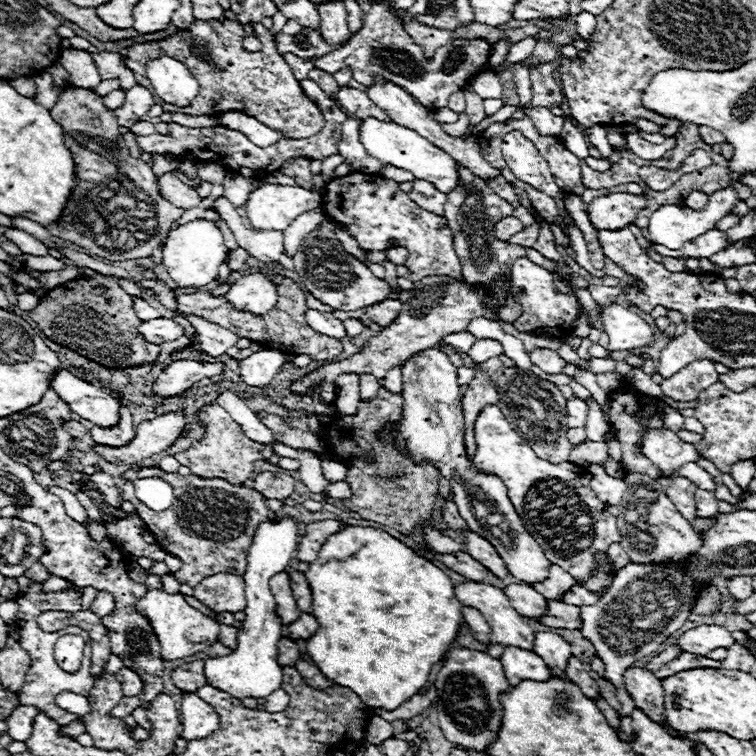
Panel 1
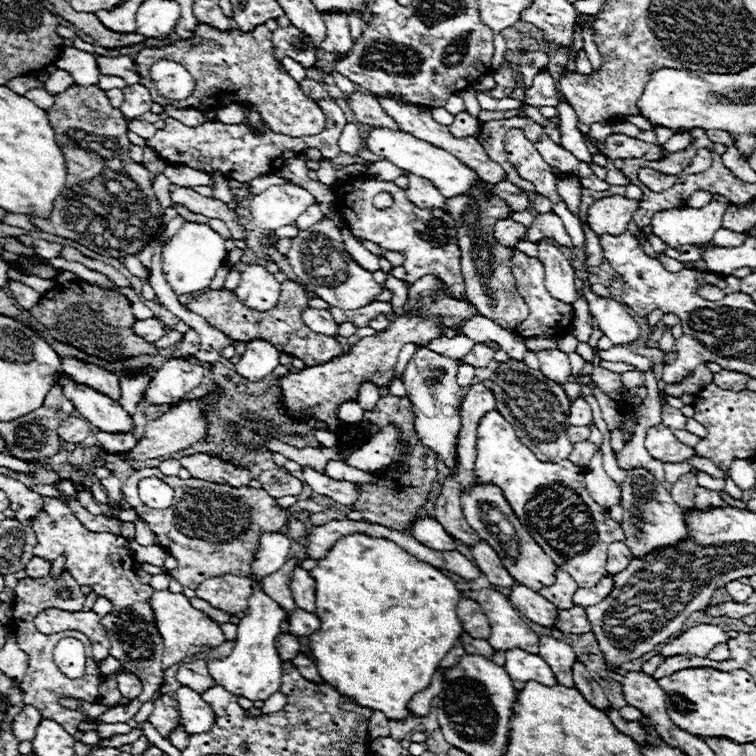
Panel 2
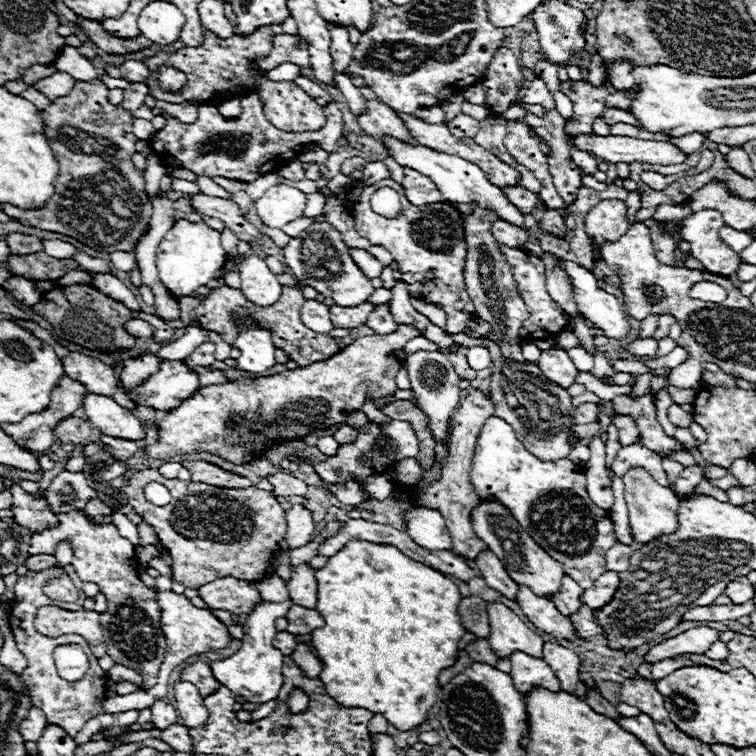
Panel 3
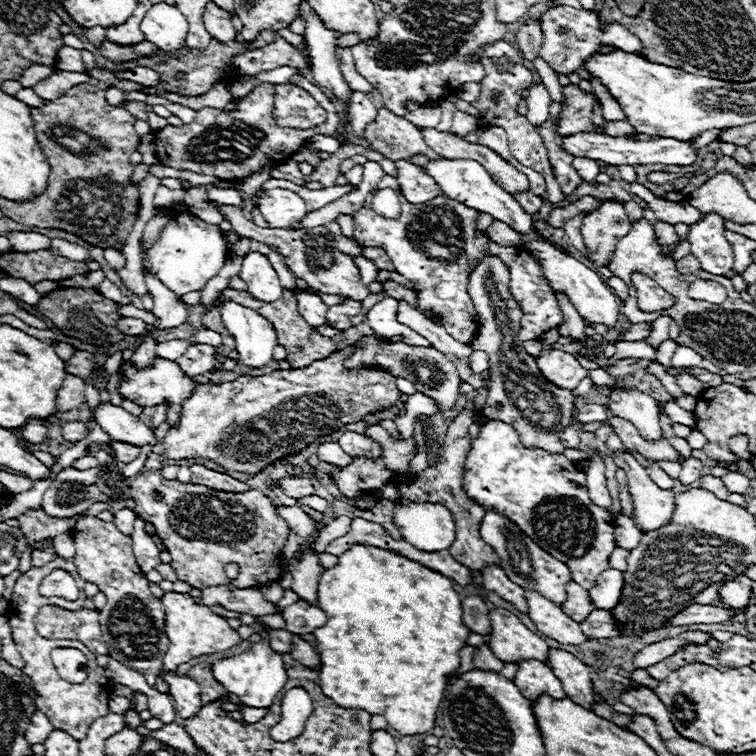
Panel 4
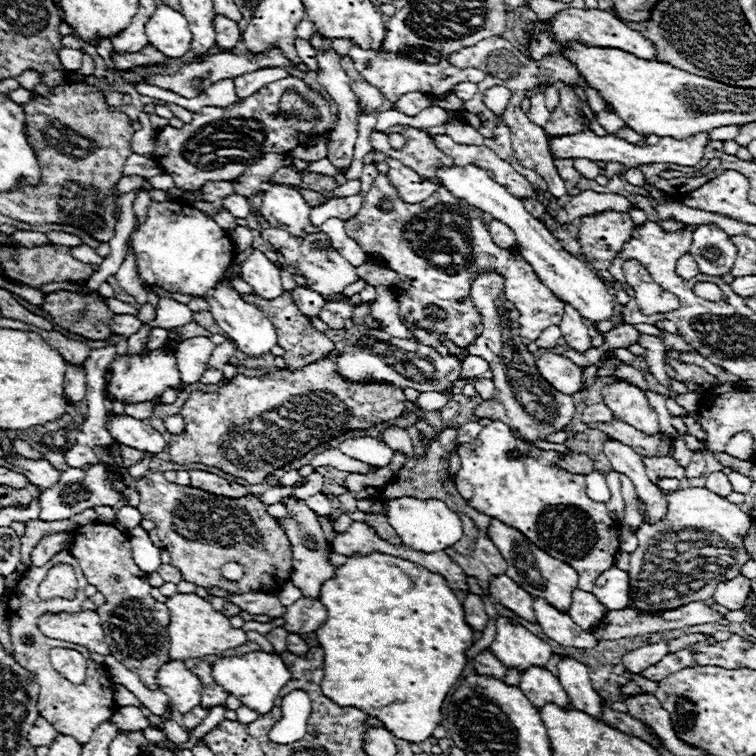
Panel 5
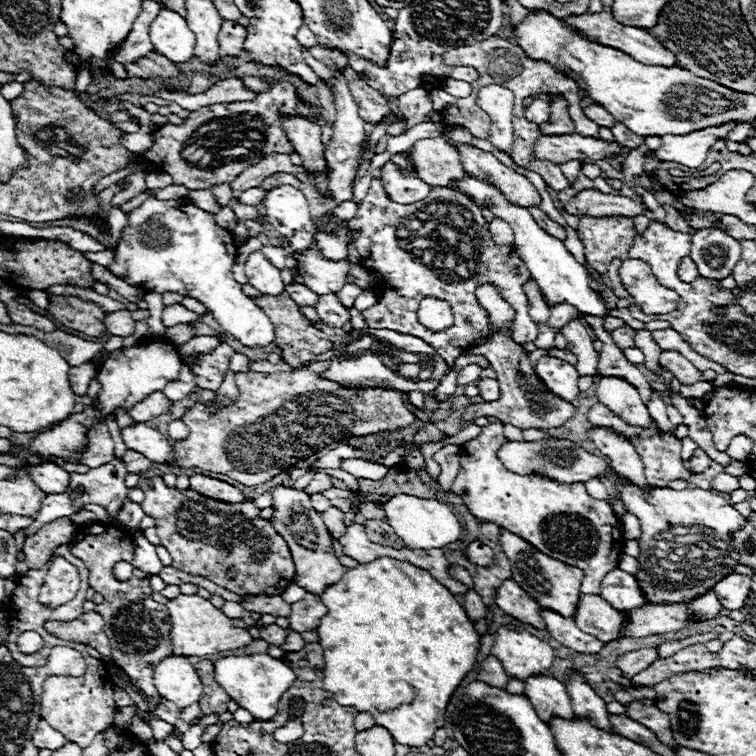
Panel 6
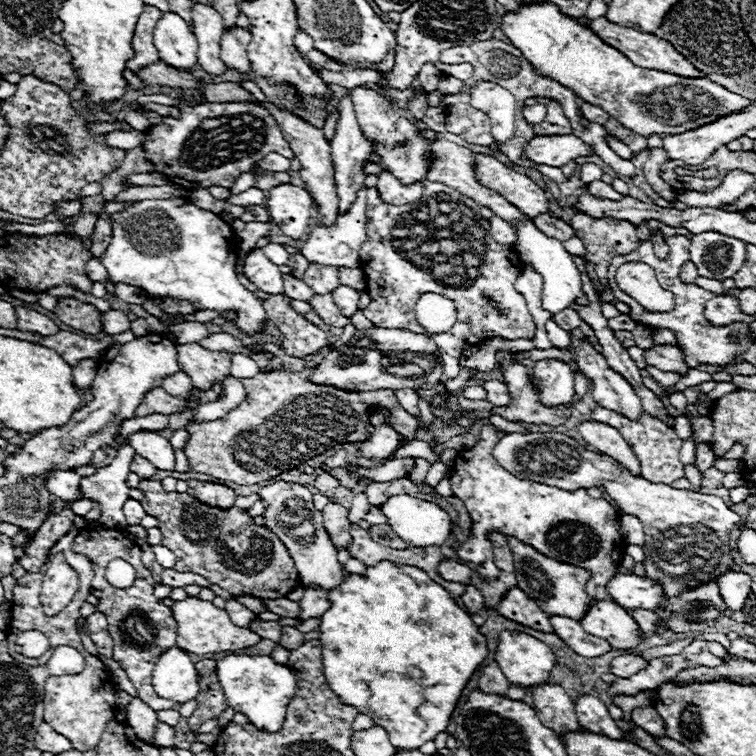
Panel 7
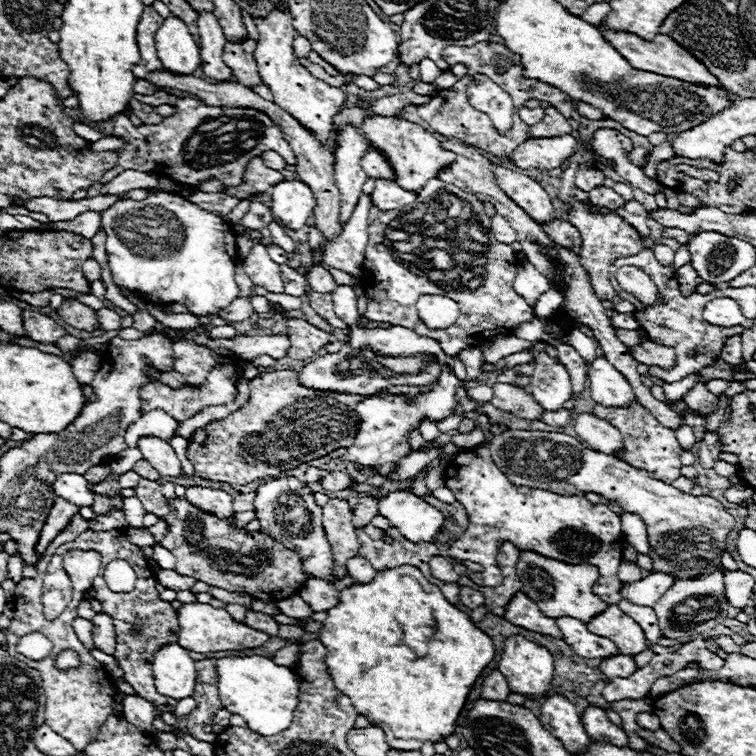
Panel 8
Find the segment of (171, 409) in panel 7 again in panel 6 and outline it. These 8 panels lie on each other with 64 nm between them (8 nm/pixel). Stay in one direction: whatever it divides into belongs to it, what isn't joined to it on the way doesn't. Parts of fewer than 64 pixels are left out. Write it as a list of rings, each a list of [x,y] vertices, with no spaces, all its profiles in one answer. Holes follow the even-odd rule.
[[[160,390],[160,392],[154,392],[152,396],[144,398],[144,400],[142,400],[140,404],[136,404],[136,408],[132,408],[128,414],[130,414],[134,420],[138,420],[138,422],[148,422],[148,420],[152,420],[152,418],[168,412],[170,406],[172,406],[172,400],[168,400],[168,398],[164,396],[164,392]]]

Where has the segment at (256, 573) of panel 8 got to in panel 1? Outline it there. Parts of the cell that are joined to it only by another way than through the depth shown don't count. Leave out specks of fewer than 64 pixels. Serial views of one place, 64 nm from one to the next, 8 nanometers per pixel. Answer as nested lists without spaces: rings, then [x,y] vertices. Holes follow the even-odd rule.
[[[144,468],[136,474],[142,476],[156,476],[166,480],[174,488],[174,504],[164,512],[154,512],[142,504],[136,494],[132,482],[126,482],[120,486],[122,498],[132,502],[136,508],[136,514],[144,520],[146,528],[156,536],[156,542],[172,556],[178,556],[182,560],[182,568],[174,574],[180,584],[196,586],[206,576],[214,574],[238,574],[242,576],[246,570],[246,556],[254,540],[254,532],[258,524],[272,520],[274,512],[268,508],[268,500],[246,486],[232,486],[224,480],[210,480],[200,478],[194,474],[180,476],[180,474],[166,474],[160,468]]]

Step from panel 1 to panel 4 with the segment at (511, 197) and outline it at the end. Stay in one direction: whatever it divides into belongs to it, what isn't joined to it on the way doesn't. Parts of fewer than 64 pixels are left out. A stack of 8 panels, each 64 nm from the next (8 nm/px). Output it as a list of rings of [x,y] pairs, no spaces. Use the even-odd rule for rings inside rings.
[[[520,192],[520,194],[514,194],[514,196],[516,196],[516,200],[520,200],[520,206],[524,206],[528,214],[534,216],[534,214],[540,212],[540,208],[542,208],[542,198],[540,196],[536,196],[532,192]]]

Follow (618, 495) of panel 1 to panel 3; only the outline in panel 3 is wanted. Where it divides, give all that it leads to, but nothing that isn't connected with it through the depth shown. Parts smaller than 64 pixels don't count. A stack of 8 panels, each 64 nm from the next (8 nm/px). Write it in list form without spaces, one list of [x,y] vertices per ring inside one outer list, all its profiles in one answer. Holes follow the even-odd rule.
[[[594,438],[590,444],[590,460],[586,462],[586,488],[592,498],[592,502],[604,510],[610,510],[614,504],[614,494],[610,488],[610,478],[606,472],[604,462],[604,442],[600,438]]]

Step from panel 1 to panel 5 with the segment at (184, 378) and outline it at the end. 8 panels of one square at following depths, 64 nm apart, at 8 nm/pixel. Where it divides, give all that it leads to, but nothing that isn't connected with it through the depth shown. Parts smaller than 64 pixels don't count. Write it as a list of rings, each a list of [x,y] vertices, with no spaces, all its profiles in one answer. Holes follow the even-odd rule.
[[[156,348],[146,356],[140,354],[124,354],[124,356],[114,356],[114,360],[108,364],[108,370],[112,372],[110,382],[106,386],[108,398],[110,400],[120,400],[122,404],[136,404],[144,400],[154,400],[160,396],[168,386],[178,388],[180,378],[178,378],[178,364],[174,354],[166,354],[164,348]],[[181,414],[166,417],[165,427],[171,434],[180,434],[185,429],[185,423]]]

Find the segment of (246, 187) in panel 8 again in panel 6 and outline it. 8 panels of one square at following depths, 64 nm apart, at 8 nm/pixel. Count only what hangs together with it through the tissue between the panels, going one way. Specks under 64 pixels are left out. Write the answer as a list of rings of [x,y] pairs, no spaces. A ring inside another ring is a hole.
[[[276,172],[276,174],[272,174],[272,176],[268,176],[260,186],[264,188],[264,190],[268,190],[268,188],[274,188],[274,186],[280,186],[280,184],[292,184],[292,186],[300,186],[300,182],[292,176],[292,174],[286,174],[286,172]]]

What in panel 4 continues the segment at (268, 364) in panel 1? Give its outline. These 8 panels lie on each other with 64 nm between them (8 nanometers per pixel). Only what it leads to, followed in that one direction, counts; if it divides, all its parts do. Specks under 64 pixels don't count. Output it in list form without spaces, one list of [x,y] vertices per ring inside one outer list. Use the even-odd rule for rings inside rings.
[[[226,302],[226,308],[220,308],[220,316],[230,336],[236,338],[236,350],[244,364],[264,366],[272,360],[276,330],[264,316],[236,302]]]

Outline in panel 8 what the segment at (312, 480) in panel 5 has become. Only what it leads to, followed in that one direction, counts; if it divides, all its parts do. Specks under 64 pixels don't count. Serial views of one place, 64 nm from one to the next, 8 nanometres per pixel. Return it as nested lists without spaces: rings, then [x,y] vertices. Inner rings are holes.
[[[330,472],[320,480],[320,484],[324,490],[346,490],[352,488],[352,478],[346,472]]]

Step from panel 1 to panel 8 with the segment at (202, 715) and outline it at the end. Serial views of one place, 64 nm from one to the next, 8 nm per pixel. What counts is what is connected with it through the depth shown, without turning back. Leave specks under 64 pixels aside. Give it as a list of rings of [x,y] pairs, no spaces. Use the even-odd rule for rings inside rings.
[[[166,644],[156,650],[152,660],[154,682],[160,694],[180,700],[194,694],[196,668],[188,650],[180,644]]]

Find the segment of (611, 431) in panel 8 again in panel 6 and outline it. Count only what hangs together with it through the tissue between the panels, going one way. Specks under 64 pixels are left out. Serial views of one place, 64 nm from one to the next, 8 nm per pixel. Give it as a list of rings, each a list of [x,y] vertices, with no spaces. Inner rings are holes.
[[[594,426],[592,430],[586,432],[586,436],[590,442],[596,444],[596,448],[604,456],[610,458],[610,462],[612,462],[610,466],[618,474],[628,476],[630,480],[636,480],[636,484],[640,484],[640,486],[648,486],[646,478],[644,478],[644,464],[628,440],[610,432],[606,426]]]

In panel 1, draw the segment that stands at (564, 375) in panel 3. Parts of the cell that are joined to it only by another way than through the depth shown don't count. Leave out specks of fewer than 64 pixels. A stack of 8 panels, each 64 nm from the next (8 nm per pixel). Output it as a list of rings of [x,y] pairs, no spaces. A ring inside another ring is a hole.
[[[546,348],[532,350],[530,352],[530,360],[538,368],[542,368],[546,374],[562,374],[562,370],[566,366],[566,360],[562,360],[556,350],[546,350]]]

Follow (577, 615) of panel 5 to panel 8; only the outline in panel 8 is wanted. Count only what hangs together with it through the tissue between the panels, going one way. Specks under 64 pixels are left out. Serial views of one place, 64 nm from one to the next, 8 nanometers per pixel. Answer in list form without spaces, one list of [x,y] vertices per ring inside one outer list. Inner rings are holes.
[[[616,604],[608,606],[606,612],[590,620],[588,630],[596,632],[598,636],[608,636],[626,656],[636,656],[648,650],[648,642],[640,624],[624,614]]]

